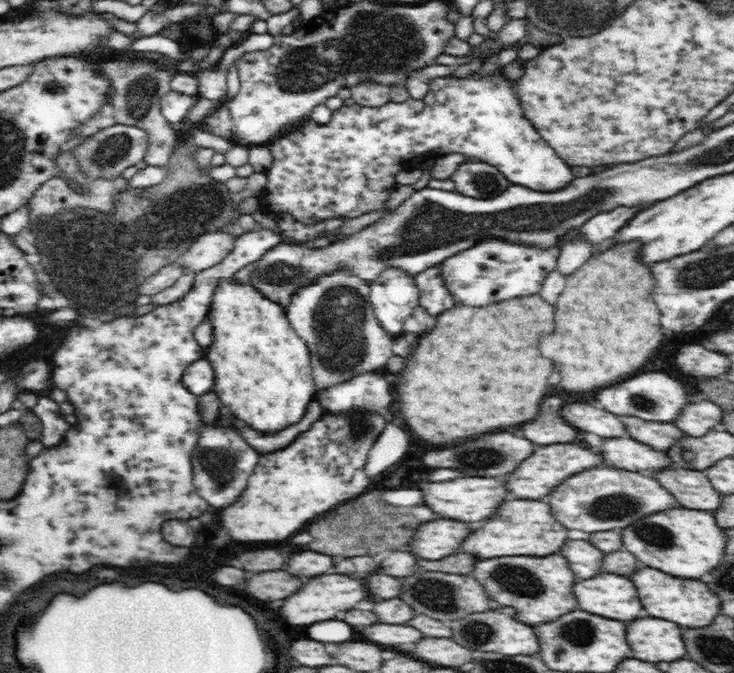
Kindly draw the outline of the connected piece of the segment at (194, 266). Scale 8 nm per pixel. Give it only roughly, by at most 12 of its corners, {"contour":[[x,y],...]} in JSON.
{"contour":[[202,234],[179,259],[184,272],[220,264],[235,249],[234,234]]}

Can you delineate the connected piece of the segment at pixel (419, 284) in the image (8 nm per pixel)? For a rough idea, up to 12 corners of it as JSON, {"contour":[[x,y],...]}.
{"contour":[[438,265],[417,274],[420,306],[432,318],[454,306]]}

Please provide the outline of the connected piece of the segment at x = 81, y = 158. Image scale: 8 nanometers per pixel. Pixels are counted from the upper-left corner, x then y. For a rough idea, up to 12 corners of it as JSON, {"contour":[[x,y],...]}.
{"contour":[[116,123],[72,148],[84,175],[112,178],[138,164],[144,129]]}

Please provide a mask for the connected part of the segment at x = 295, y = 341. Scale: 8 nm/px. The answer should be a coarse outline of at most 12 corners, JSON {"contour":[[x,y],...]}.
{"contour":[[232,276],[207,317],[214,392],[266,434],[318,388],[284,307]]}

